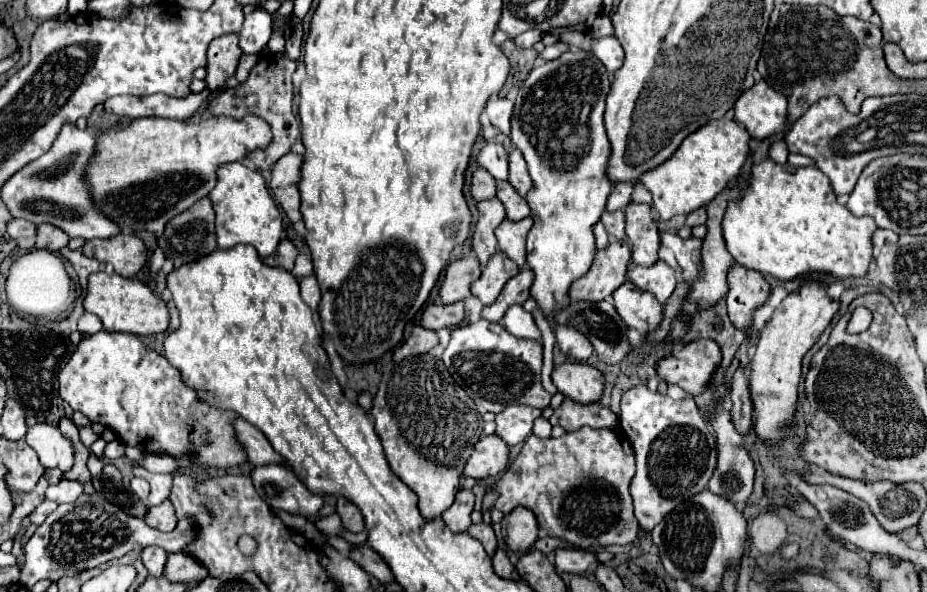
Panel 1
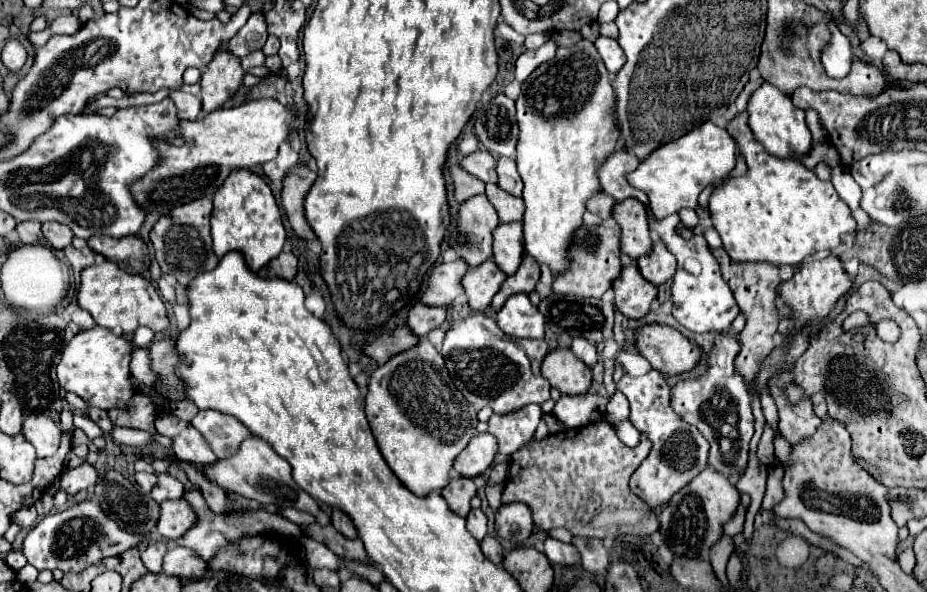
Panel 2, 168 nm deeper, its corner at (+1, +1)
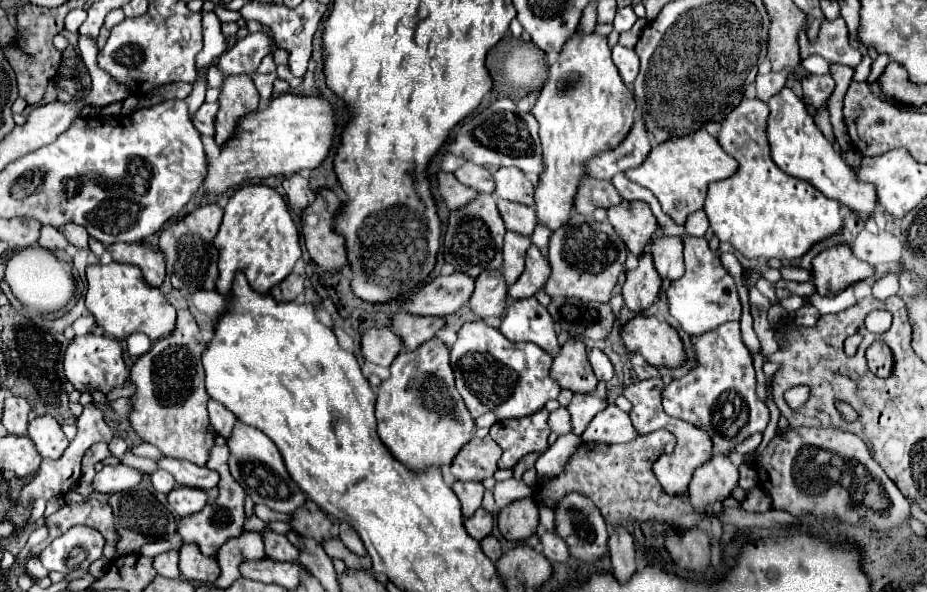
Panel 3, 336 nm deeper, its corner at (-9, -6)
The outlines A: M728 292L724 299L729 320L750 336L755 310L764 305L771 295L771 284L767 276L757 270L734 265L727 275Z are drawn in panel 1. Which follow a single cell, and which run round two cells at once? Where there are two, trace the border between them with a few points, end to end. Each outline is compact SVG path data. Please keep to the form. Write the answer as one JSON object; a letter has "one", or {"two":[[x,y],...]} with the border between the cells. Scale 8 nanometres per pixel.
{"A":"one"}

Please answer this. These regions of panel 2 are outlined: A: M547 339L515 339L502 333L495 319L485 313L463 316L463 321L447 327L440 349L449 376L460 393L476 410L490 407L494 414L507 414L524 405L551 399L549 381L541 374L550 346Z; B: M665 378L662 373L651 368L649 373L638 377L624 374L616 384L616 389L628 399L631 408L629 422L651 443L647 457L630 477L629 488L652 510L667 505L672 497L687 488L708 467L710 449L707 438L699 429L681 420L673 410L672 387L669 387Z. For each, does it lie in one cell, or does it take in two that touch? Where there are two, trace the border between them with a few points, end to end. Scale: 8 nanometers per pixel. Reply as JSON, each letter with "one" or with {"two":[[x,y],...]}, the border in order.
{"A":"one","B":"one"}

